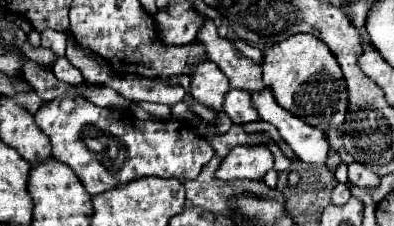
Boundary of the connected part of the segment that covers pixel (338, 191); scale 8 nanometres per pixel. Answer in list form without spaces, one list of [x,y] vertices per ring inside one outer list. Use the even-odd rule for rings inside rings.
[[[337,183],[335,189],[333,189],[333,193],[331,193],[331,203],[333,203],[333,205],[345,205],[345,203],[349,201],[349,197],[351,197],[351,193],[349,193],[347,185]]]

